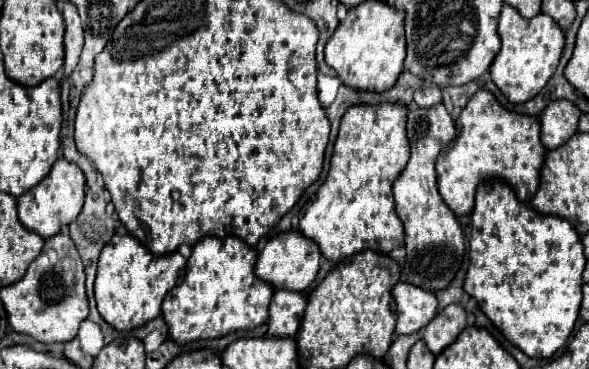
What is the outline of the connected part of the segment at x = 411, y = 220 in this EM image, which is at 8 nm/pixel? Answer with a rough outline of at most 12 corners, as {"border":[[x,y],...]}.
{"border":[[443,103],[411,105],[411,159],[393,185],[407,281],[445,289],[465,239],[437,191],[455,137]]}

